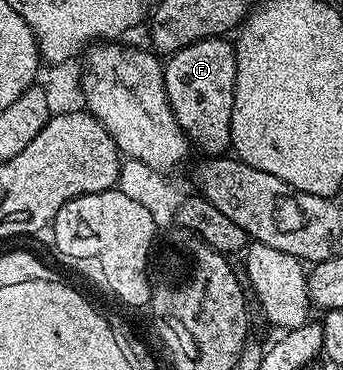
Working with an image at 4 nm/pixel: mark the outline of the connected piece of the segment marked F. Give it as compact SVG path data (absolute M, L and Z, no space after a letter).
M209 36L173 53L164 64L164 82L172 114L186 139L206 158L221 156L231 147L230 127L238 59L234 44L228 41L221 36Z

